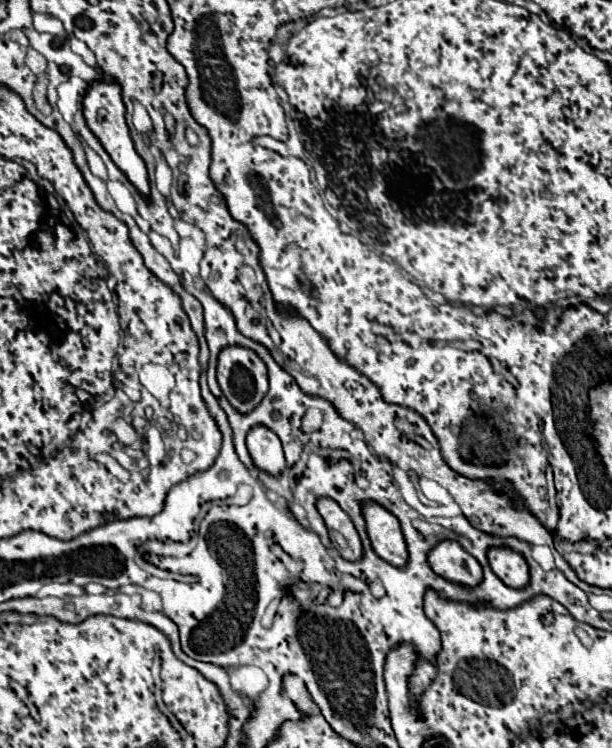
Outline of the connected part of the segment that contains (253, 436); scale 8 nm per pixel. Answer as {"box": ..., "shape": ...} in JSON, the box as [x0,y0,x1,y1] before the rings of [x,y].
{"box":[247,428,285,476],"shape":[[[253,428],[247,434],[247,448],[255,468],[271,476],[279,476],[285,470],[281,440],[269,428]]]}

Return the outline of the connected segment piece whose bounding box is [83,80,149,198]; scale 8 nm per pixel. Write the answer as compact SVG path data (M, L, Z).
M93 82L87 88L85 100L83 100L83 116L87 120L89 130L99 138L99 142L103 144L105 152L111 156L111 160L117 164L117 168L127 176L127 180L137 188L137 192L143 198L149 198L149 176L147 176L147 168L143 158L135 152L127 122L125 122L125 106L121 100L121 88L115 82Z

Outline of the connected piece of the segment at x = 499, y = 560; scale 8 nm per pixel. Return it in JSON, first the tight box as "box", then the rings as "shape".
{"box":[489,548,529,588],"shape":[[[491,548],[489,554],[491,570],[499,576],[499,580],[511,588],[525,588],[529,584],[529,566],[525,558],[509,548]]]}

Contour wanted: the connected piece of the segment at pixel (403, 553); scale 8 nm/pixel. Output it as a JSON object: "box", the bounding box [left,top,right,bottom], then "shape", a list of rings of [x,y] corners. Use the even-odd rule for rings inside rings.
{"box":[363,502,409,568],"shape":[[[375,502],[363,504],[363,516],[367,522],[369,540],[377,556],[381,556],[385,562],[397,568],[403,568],[407,564],[409,554],[399,520]]]}

